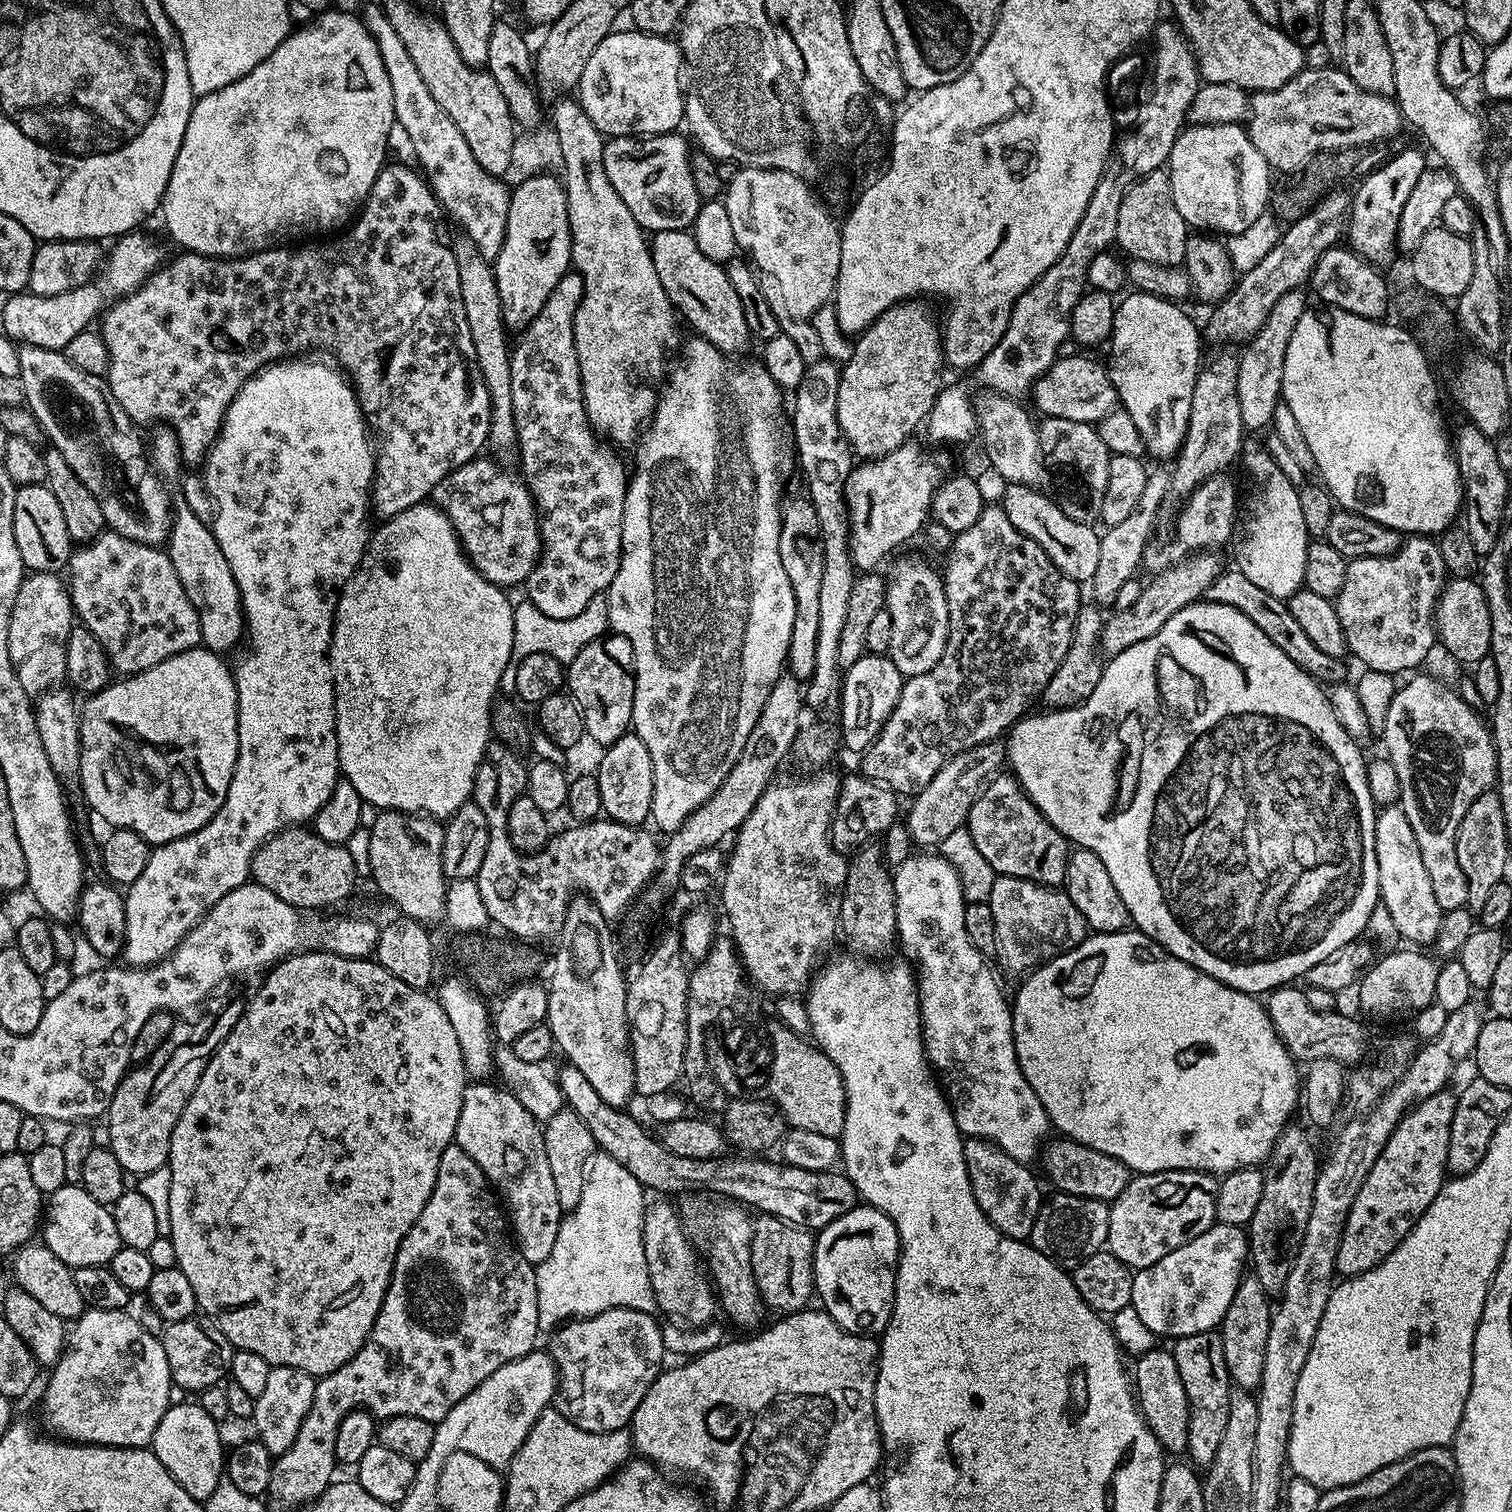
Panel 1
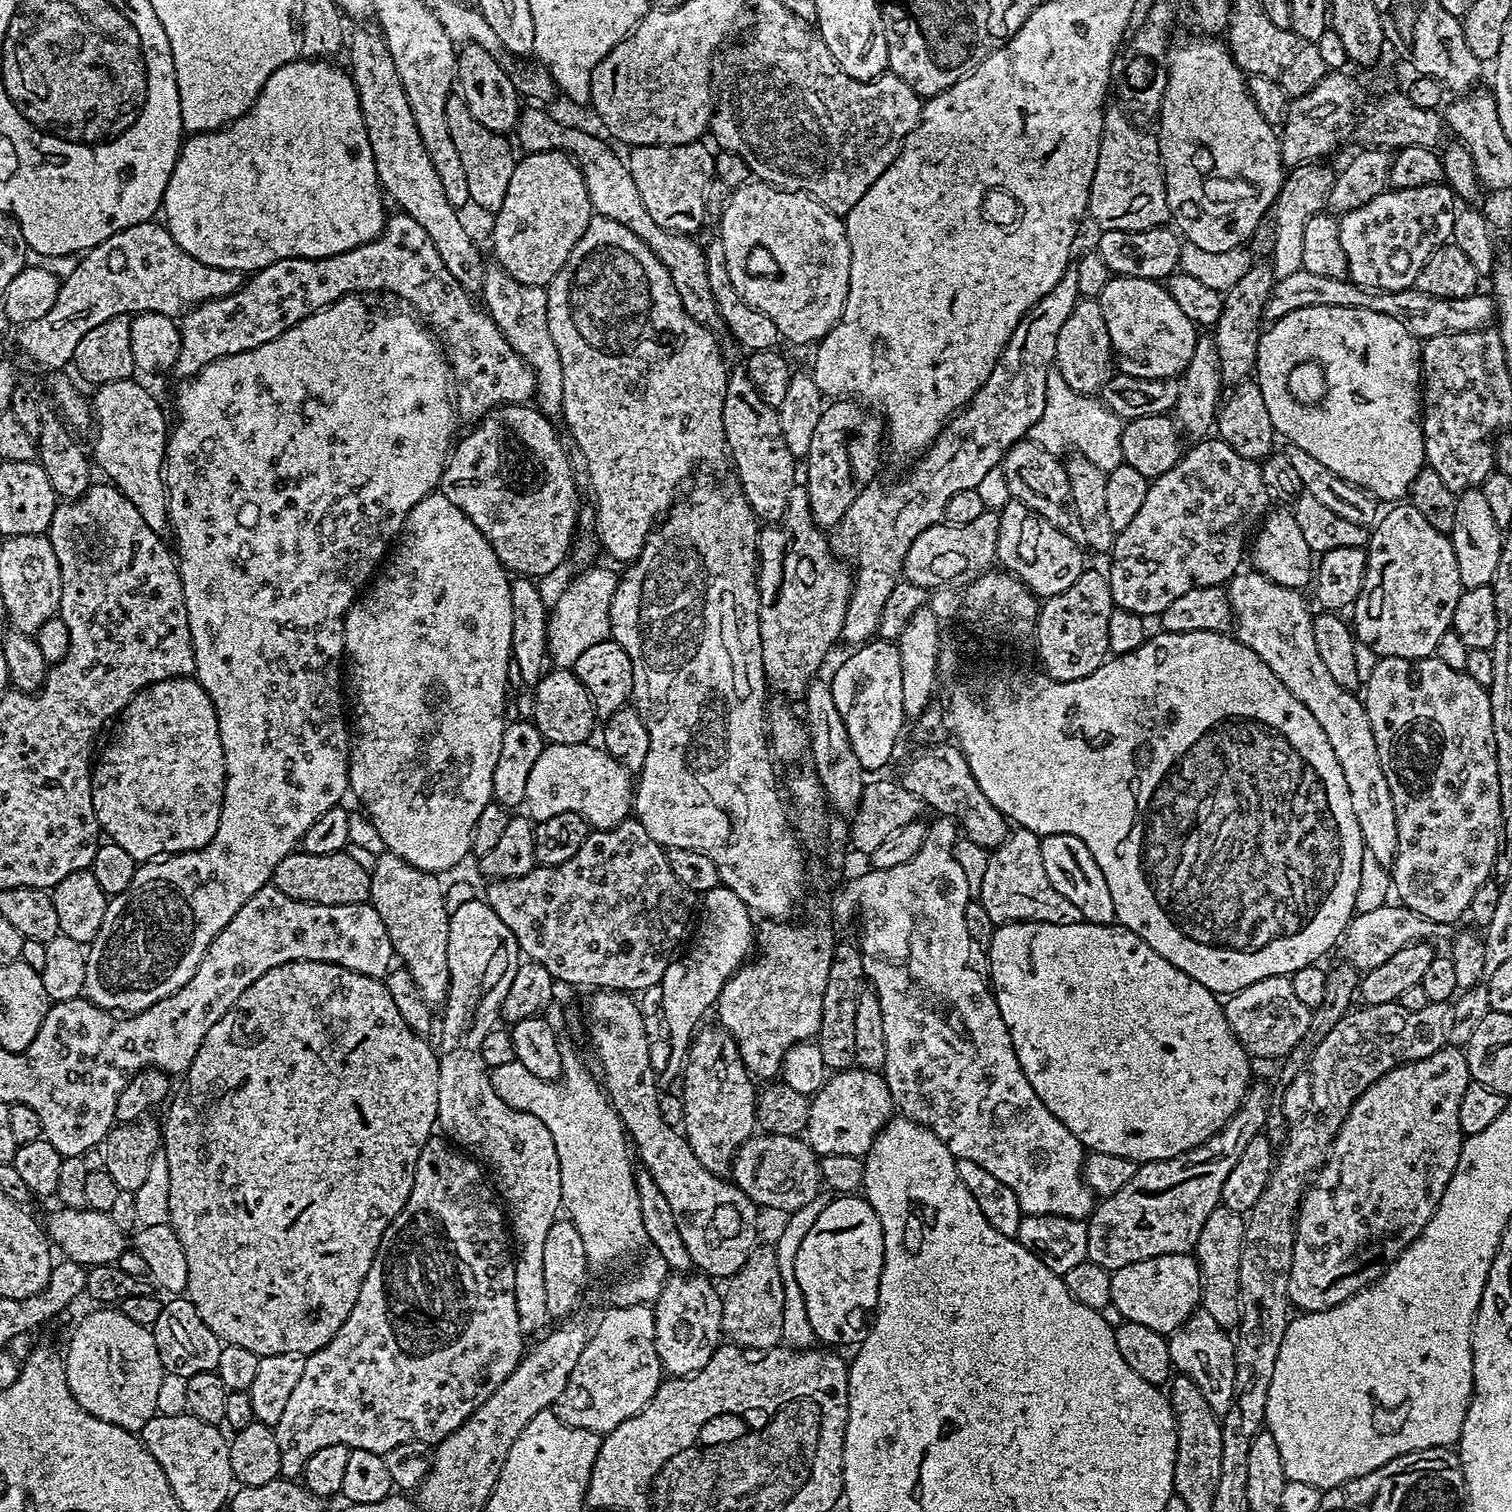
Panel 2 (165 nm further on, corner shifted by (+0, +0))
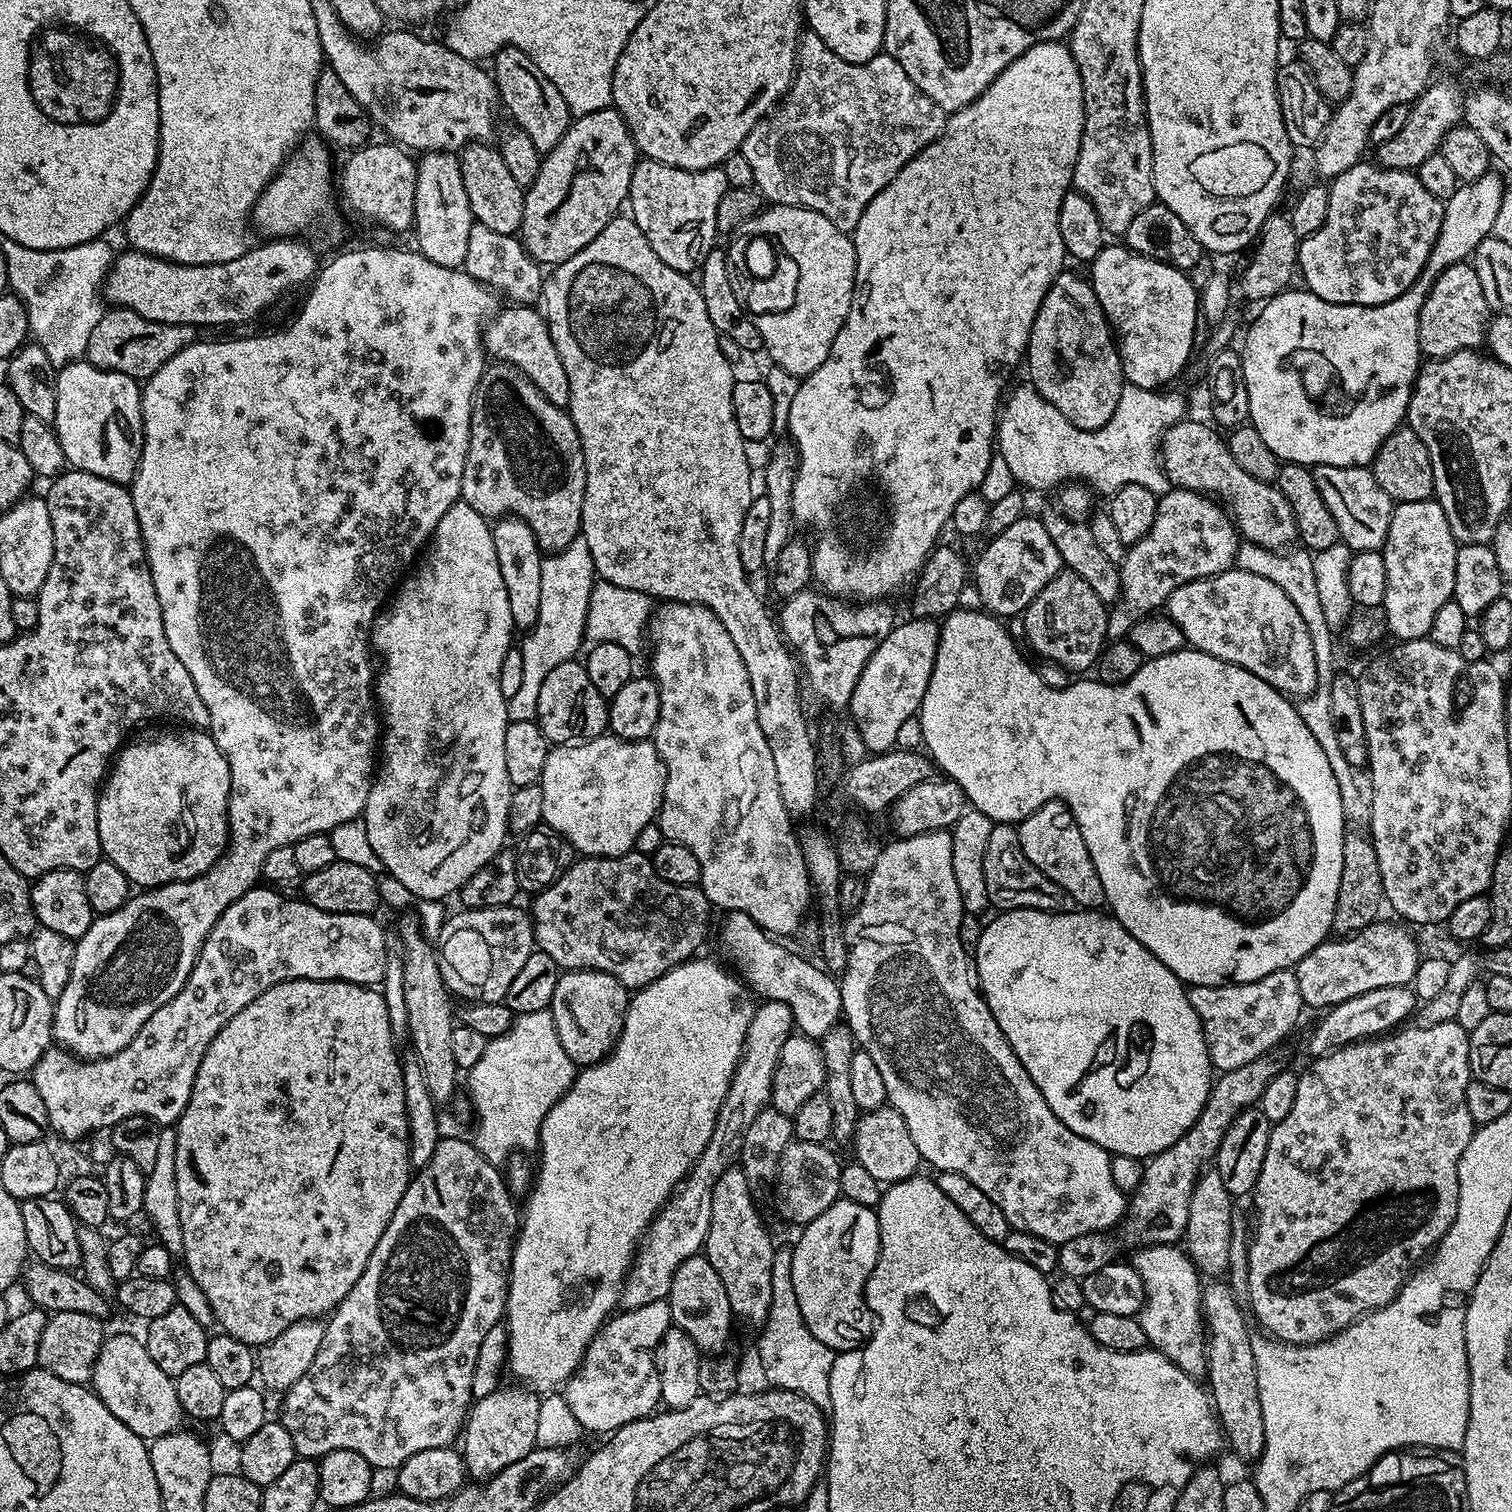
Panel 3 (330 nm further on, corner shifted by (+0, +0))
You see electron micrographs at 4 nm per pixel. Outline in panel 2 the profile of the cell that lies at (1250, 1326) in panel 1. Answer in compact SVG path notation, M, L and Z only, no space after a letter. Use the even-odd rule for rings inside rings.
M1226 1207L1213 1210L1210 1218L1206 1218L1206 1226L1202 1226L1202 1234L1198 1234L1198 1242L1194 1249L1196 1264L1200 1267L1200 1295L1203 1311L1218 1322L1225 1330L1232 1330L1240 1323L1240 1263L1242 1262L1242 1246L1244 1245L1244 1221L1241 1213Z

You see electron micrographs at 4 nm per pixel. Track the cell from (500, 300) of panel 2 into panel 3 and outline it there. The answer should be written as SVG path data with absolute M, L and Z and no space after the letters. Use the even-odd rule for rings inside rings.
M473 222L470 226L470 238L466 245L466 258L462 268L470 274L470 278L474 278L503 299L505 296L508 299L505 301L513 305L532 306L541 299L545 273L516 236L498 234L486 226Z

